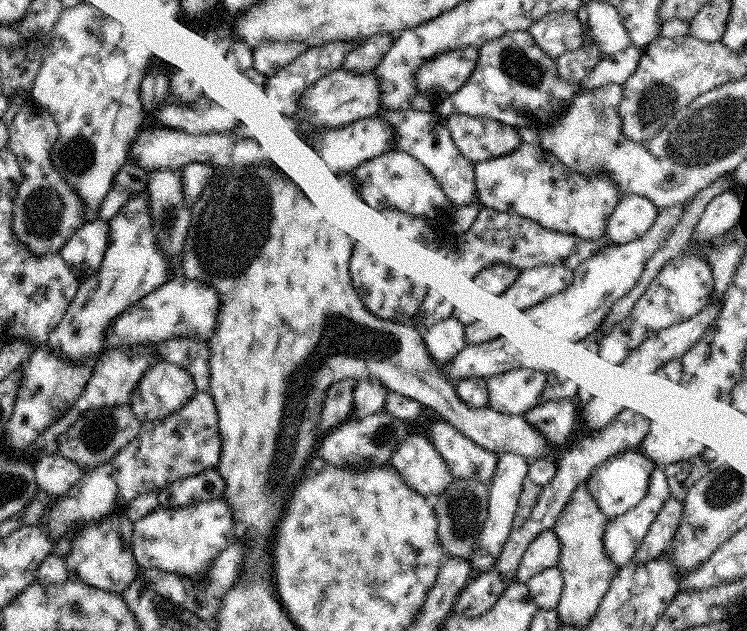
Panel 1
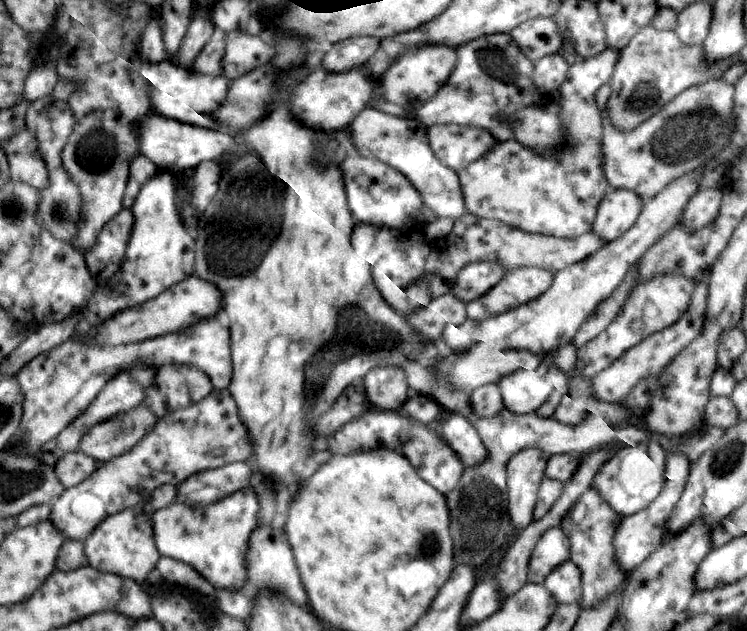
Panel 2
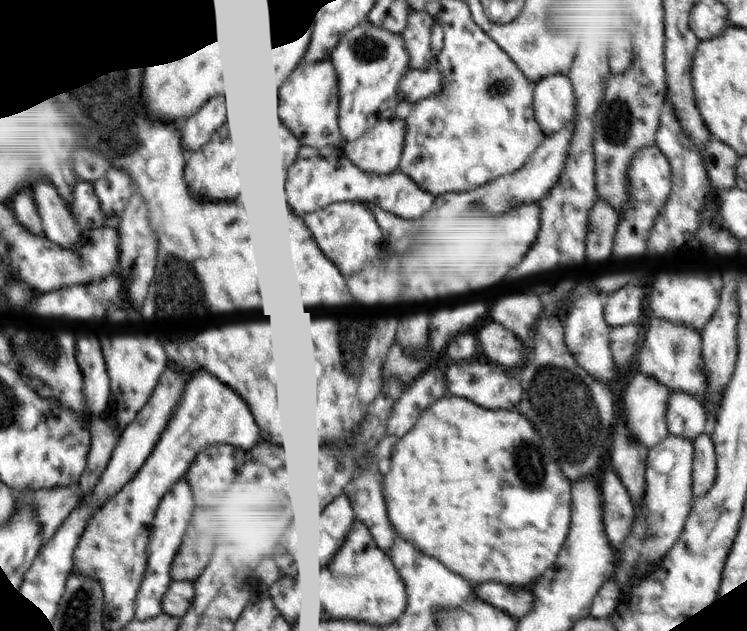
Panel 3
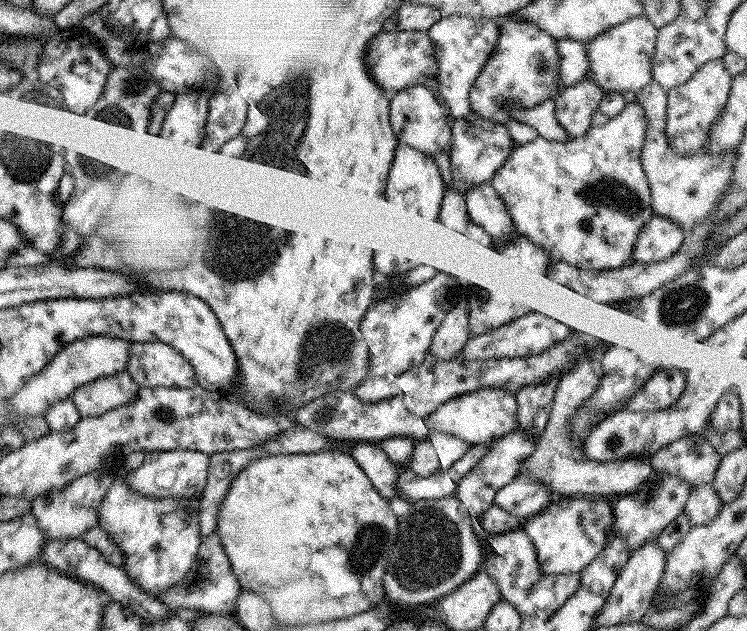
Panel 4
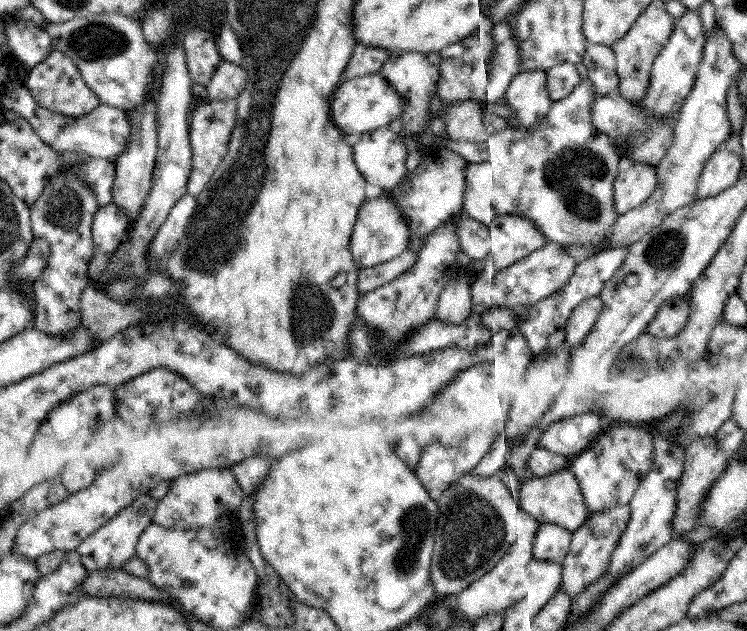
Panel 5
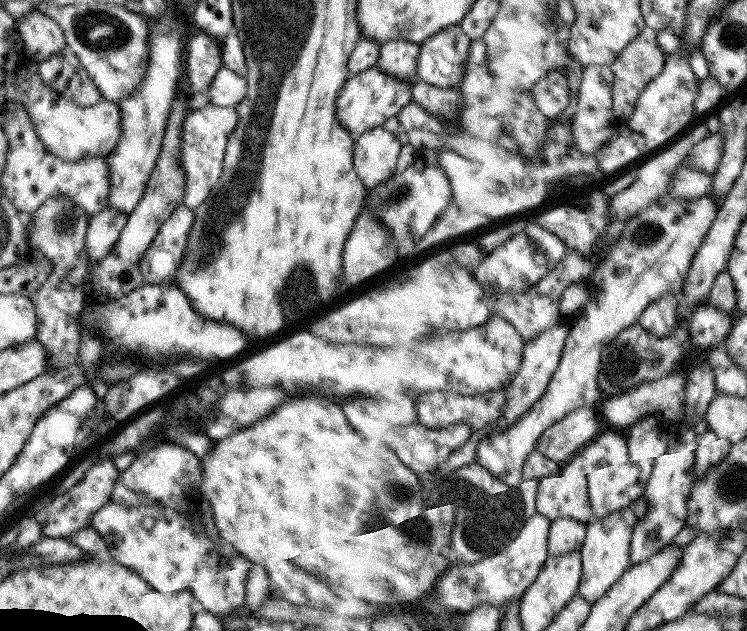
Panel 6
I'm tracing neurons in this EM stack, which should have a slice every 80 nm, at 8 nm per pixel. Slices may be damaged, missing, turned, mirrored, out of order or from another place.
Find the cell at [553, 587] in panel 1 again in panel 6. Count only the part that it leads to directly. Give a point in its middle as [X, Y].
[565, 536]

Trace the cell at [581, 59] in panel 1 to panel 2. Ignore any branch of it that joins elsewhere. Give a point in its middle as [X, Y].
[550, 73]

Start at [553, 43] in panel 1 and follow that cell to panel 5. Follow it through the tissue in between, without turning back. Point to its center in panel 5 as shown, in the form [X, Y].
[505, 64]

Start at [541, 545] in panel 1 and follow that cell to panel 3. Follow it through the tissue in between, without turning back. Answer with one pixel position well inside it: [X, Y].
[646, 403]

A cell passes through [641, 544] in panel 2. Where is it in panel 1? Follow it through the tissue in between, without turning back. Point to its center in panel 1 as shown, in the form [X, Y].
[623, 534]

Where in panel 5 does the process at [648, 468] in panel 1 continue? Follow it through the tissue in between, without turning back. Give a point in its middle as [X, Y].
[610, 471]

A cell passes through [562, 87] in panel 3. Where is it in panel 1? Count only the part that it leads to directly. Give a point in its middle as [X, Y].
[633, 216]

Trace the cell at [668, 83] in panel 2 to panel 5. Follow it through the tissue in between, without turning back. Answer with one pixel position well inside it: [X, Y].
[635, 56]

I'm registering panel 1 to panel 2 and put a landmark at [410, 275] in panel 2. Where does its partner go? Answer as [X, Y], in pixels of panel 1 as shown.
[413, 293]

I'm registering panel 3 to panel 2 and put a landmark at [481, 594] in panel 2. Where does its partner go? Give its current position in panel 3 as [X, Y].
[615, 480]

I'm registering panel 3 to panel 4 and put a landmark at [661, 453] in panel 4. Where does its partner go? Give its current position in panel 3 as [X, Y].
[705, 233]

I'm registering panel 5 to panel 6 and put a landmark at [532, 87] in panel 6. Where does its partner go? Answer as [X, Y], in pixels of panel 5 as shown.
[541, 75]

